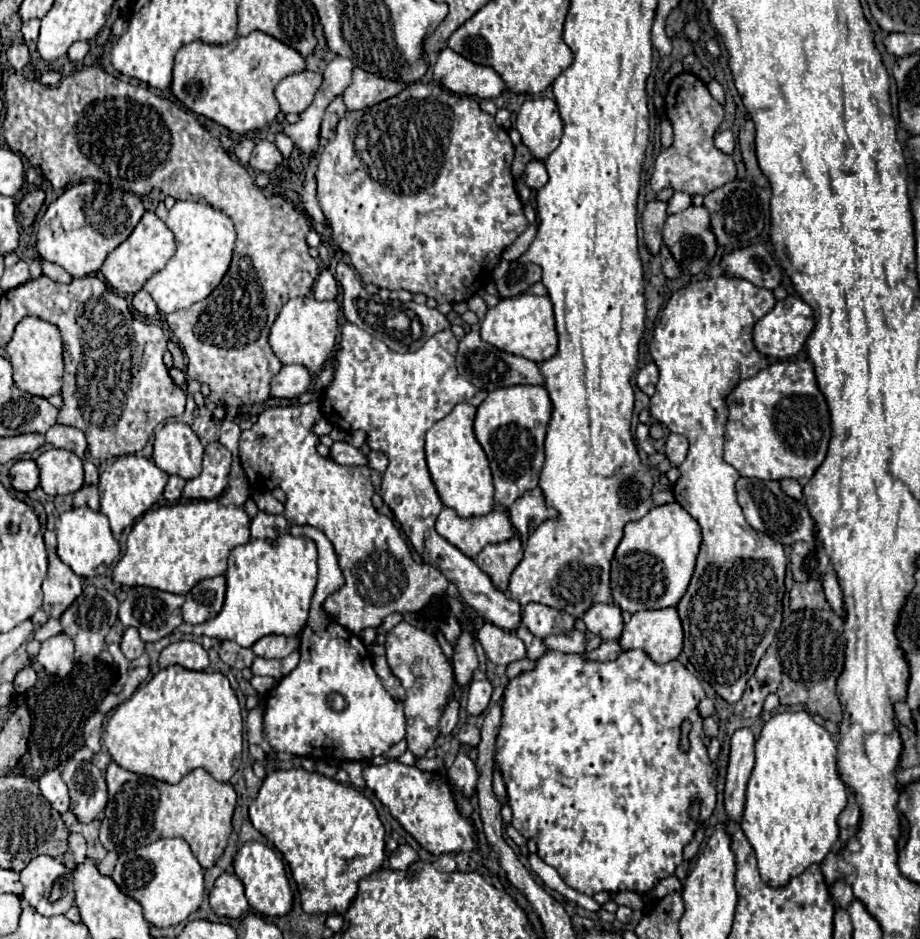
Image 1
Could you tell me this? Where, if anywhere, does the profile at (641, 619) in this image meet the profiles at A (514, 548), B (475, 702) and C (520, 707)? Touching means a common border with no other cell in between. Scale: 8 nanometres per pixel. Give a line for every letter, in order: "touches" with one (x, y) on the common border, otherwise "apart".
A: apart
B: apart
C: touches (649, 655)

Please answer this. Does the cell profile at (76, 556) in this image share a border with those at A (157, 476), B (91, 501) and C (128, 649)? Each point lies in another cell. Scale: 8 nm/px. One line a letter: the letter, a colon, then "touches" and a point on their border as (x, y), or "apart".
A: touches (108, 523)
B: touches (86, 506)
C: apart

